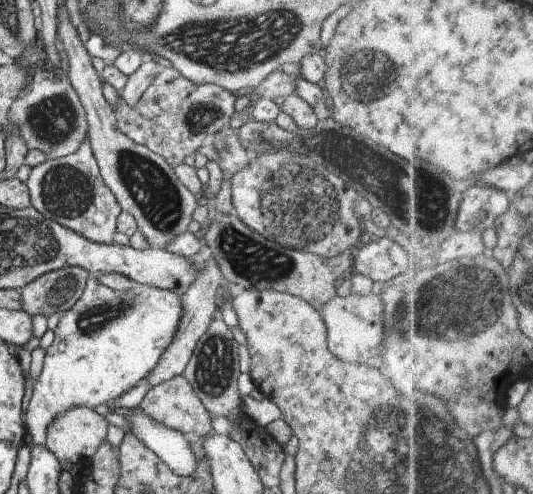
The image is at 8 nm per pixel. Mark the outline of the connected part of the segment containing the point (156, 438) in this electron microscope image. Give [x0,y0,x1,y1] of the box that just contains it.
[121,408,196,477]

